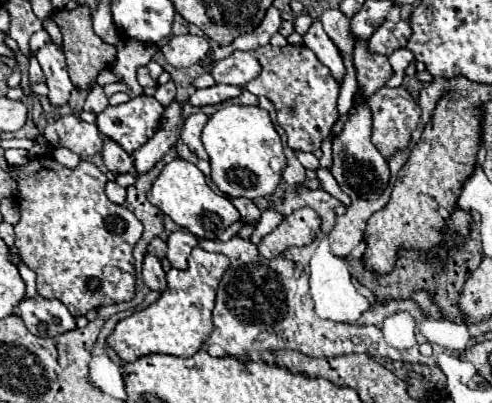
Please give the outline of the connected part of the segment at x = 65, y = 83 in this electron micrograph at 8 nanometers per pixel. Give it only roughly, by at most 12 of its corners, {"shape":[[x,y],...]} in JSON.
{"shape":[[55,43],[37,51],[49,87],[49,103],[67,105],[73,83]]}

